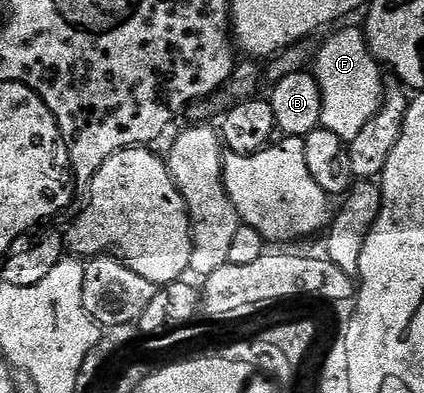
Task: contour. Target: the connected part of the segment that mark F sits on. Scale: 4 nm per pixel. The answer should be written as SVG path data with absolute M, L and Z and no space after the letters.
M362 26L347 27L327 39L327 44L315 59L313 74L321 89L321 125L329 133L337 133L344 143L350 145L353 137L365 129L383 103L385 82L379 62L371 56Z

